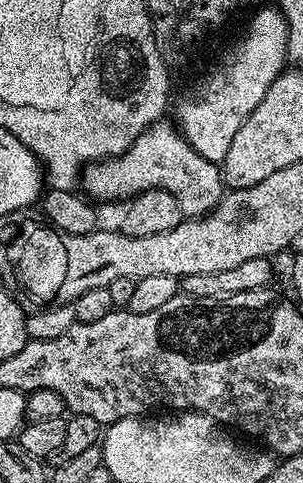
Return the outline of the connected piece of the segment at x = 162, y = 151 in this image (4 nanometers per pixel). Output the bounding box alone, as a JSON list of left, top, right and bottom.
[107,121,225,218]

